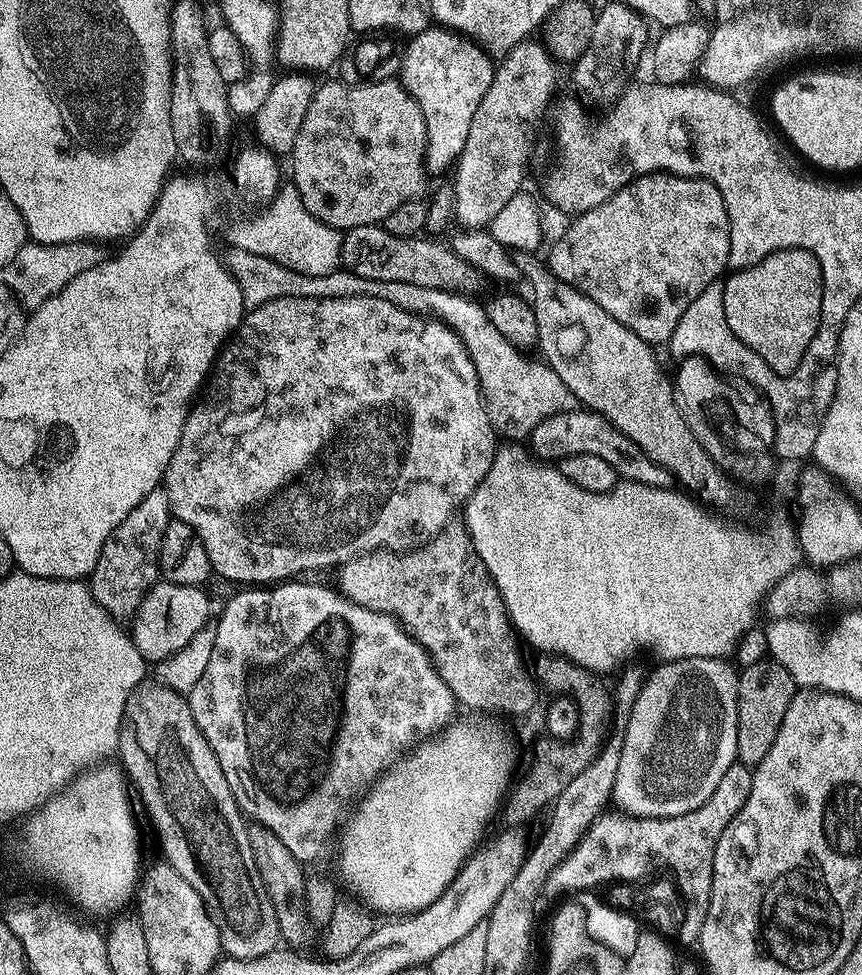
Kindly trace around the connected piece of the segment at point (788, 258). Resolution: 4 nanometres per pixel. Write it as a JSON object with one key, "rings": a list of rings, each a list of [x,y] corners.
{"rings":[[[780,248],[762,258],[757,264],[733,271],[731,274],[733,276],[729,275],[722,284],[722,306],[726,314],[726,326],[730,326],[733,334],[747,348],[754,350],[754,354],[758,354],[758,358],[762,358],[762,362],[766,362],[766,366],[770,366],[776,376],[790,376],[801,371],[804,355],[810,342],[814,342],[822,314],[824,279],[816,255],[804,248]]]}

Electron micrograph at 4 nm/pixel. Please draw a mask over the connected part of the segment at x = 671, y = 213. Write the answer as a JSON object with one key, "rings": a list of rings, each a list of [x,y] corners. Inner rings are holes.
{"rings":[[[649,172],[646,176],[637,176],[622,190],[615,192],[609,200],[596,208],[591,208],[588,212],[579,213],[573,220],[576,221],[561,234],[560,241],[552,248],[552,253],[546,256],[548,269],[562,282],[573,284],[578,291],[586,293],[590,299],[598,302],[598,306],[602,306],[602,310],[606,310],[606,314],[622,322],[622,326],[634,330],[638,338],[653,346],[667,345],[671,341],[674,326],[678,326],[678,318],[686,314],[686,306],[690,306],[690,302],[694,302],[694,298],[698,298],[698,294],[702,294],[706,286],[716,284],[725,275],[724,268],[729,267],[730,226],[726,214],[726,202],[722,202],[718,186],[714,186],[709,180],[701,180],[695,176],[673,176],[671,172]]]}

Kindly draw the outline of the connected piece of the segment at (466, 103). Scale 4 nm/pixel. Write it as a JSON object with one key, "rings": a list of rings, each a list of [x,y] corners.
{"rings":[[[429,26],[407,41],[402,52],[398,79],[405,90],[418,102],[422,118],[426,118],[428,154],[426,168],[429,173],[442,172],[459,160],[466,134],[478,102],[490,90],[496,69],[489,56],[474,40],[443,26]]]}

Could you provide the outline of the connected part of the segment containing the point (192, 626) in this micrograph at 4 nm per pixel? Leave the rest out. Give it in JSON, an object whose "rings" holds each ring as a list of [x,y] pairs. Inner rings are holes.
{"rings":[[[158,582],[148,591],[142,606],[130,622],[131,640],[145,661],[155,662],[170,658],[175,652],[182,650],[182,646],[186,646],[186,642],[190,642],[190,638],[194,638],[198,630],[209,627],[208,615],[212,612],[212,604],[204,591],[200,586],[167,582]]]}

